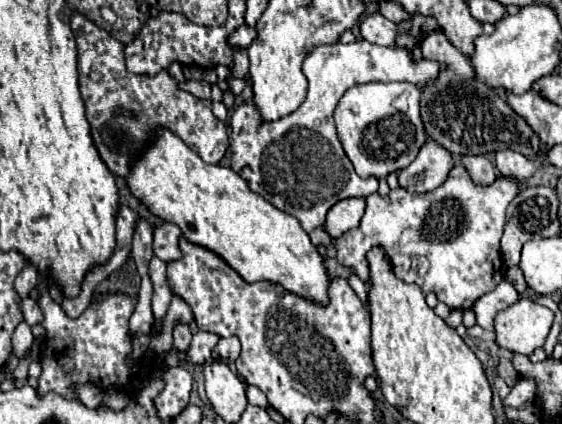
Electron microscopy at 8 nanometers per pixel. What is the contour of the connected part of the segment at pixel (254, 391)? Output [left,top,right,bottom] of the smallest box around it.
[247,386,269,408]

